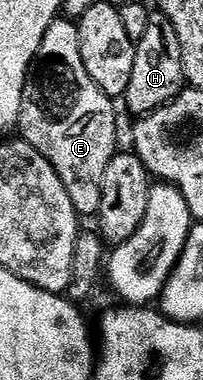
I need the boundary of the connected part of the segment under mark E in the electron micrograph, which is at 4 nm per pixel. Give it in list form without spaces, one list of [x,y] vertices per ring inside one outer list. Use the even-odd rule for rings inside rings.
[[[56,17],[45,29],[45,37],[41,37],[35,60],[27,71],[17,131],[51,162],[81,217],[98,216],[101,209],[101,181],[105,181],[105,169],[109,169],[109,161],[117,154],[115,138],[119,127],[115,124],[115,106],[116,100],[110,99],[89,77],[89,69],[81,61],[78,22]]]

